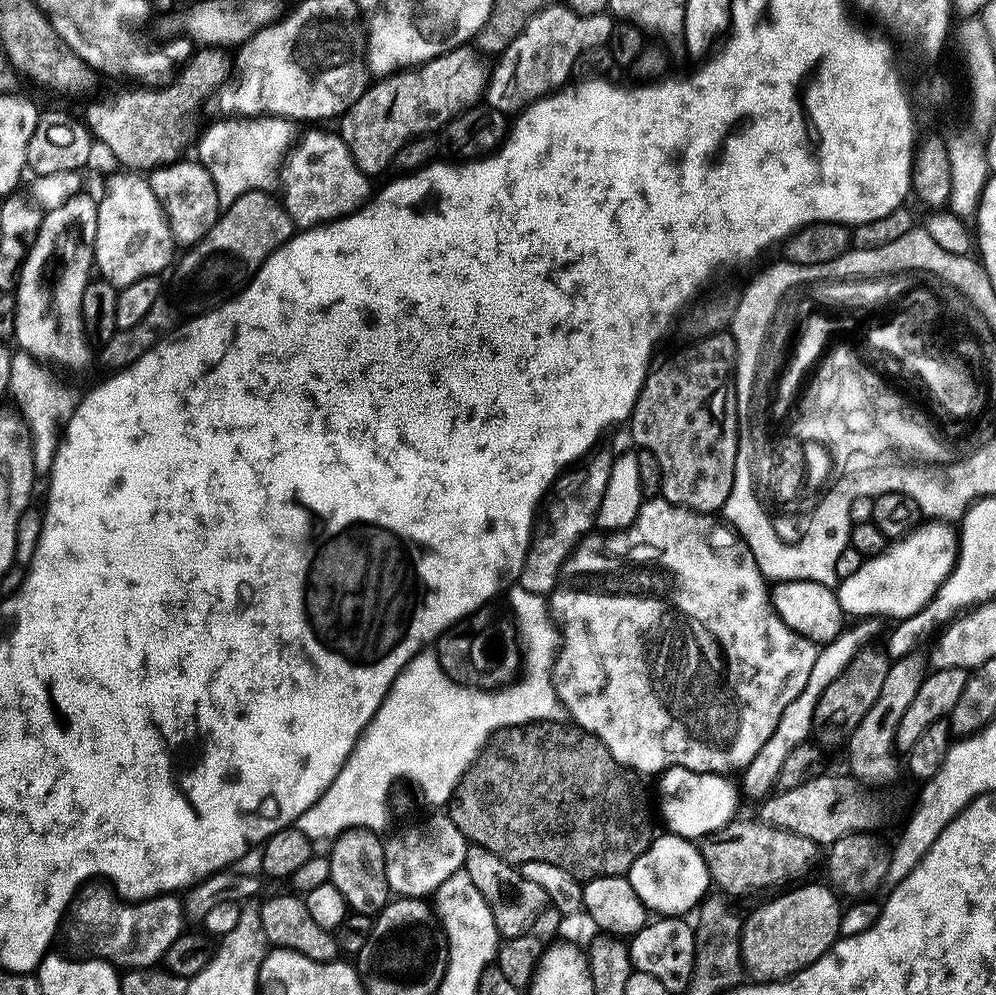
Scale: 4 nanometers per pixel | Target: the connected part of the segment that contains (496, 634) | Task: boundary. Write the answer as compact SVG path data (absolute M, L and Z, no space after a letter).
M492 607L479 608L467 620L452 625L447 632L443 632L439 640L435 641L434 651L440 660L442 670L454 682L467 684L481 690L500 690L511 685L517 679L522 668L522 647L518 639L518 629L511 615L504 613L503 616L498 609Z

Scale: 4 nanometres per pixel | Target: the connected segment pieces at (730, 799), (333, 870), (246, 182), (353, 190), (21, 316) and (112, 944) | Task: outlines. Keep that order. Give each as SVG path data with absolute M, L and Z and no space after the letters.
M668 768L665 772L659 773L658 780L660 780L660 812L658 808L658 816L664 819L664 824L669 833L674 836L683 836L686 840L691 840L693 842L699 841L701 838L706 837L711 832L716 832L717 829L728 824L728 821L733 819L737 815L736 812L736 794L732 790L732 784L727 775L717 774L715 772L695 772L694 770L686 770L685 768Z
M346 828L331 841L332 852L327 853L330 862L331 884L342 894L352 912L379 913L390 900L390 889L384 865L384 847L381 837L368 828Z
M230 116L226 119L224 123L216 123L205 134L203 132L198 142L199 159L214 179L222 208L232 205L244 193L273 187L289 151L294 128L293 123L282 116Z
M335 131L308 132L298 140L282 168L282 203L297 229L307 230L330 220L341 220L368 203L370 178L356 165L339 134Z
M85 194L69 197L62 206L47 209L40 221L40 228L26 248L20 278L14 289L16 297L15 343L20 343L36 356L57 356L64 364L84 364L88 360L90 341L84 335L82 322L82 294L94 272L94 244L96 239L97 201Z
M111 887L102 889L100 896L92 892L77 895L62 924L63 935L68 935L68 944L77 957L105 960L120 970L159 965L185 928L184 907L175 895L154 896L131 904L121 900Z

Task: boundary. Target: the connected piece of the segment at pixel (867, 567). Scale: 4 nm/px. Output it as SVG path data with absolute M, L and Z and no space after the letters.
M948 522L917 523L904 536L893 539L876 556L869 556L850 578L839 581L835 589L842 610L852 618L903 618L922 611L944 585L944 579L956 566L958 555L958 532Z

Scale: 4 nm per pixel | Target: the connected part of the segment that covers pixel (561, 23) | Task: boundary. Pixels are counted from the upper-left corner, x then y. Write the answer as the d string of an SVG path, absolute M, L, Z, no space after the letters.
M560 2L536 12L534 18L526 22L518 38L508 44L507 50L499 53L497 60L500 61L496 68L494 64L488 78L486 100L497 112L519 114L535 100L565 87L576 59L599 44L600 47L607 45L613 23L611 15L579 16Z

